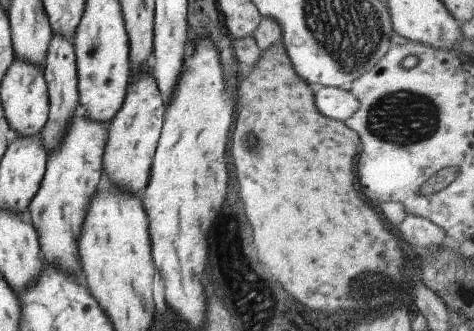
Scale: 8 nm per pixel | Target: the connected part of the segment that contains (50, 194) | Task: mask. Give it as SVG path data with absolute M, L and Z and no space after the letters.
M79 106L76 116L68 124L68 130L64 132L64 138L60 140L60 146L54 150L54 154L50 152L40 188L28 206L27 215L40 234L40 244L46 260L60 262L60 266L72 272L78 270L76 240L84 220L84 212L88 208L88 200L92 198L92 192L96 192L100 178L104 178L102 158L107 142L107 129L102 122L84 116Z

